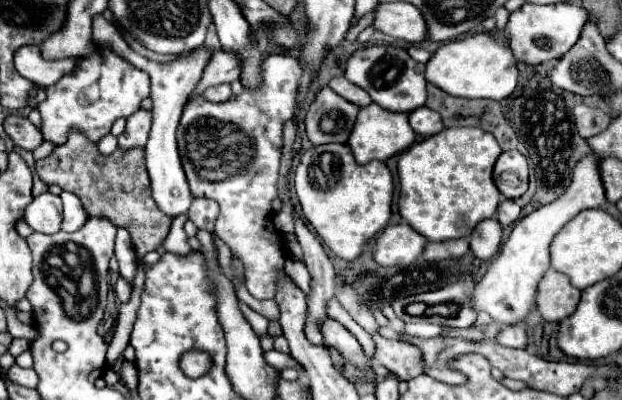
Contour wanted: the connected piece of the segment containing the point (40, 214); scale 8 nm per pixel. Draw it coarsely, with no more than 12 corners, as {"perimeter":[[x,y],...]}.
{"perimeter":[[45,192],[25,210],[25,222],[43,234],[61,230],[61,198]]}

